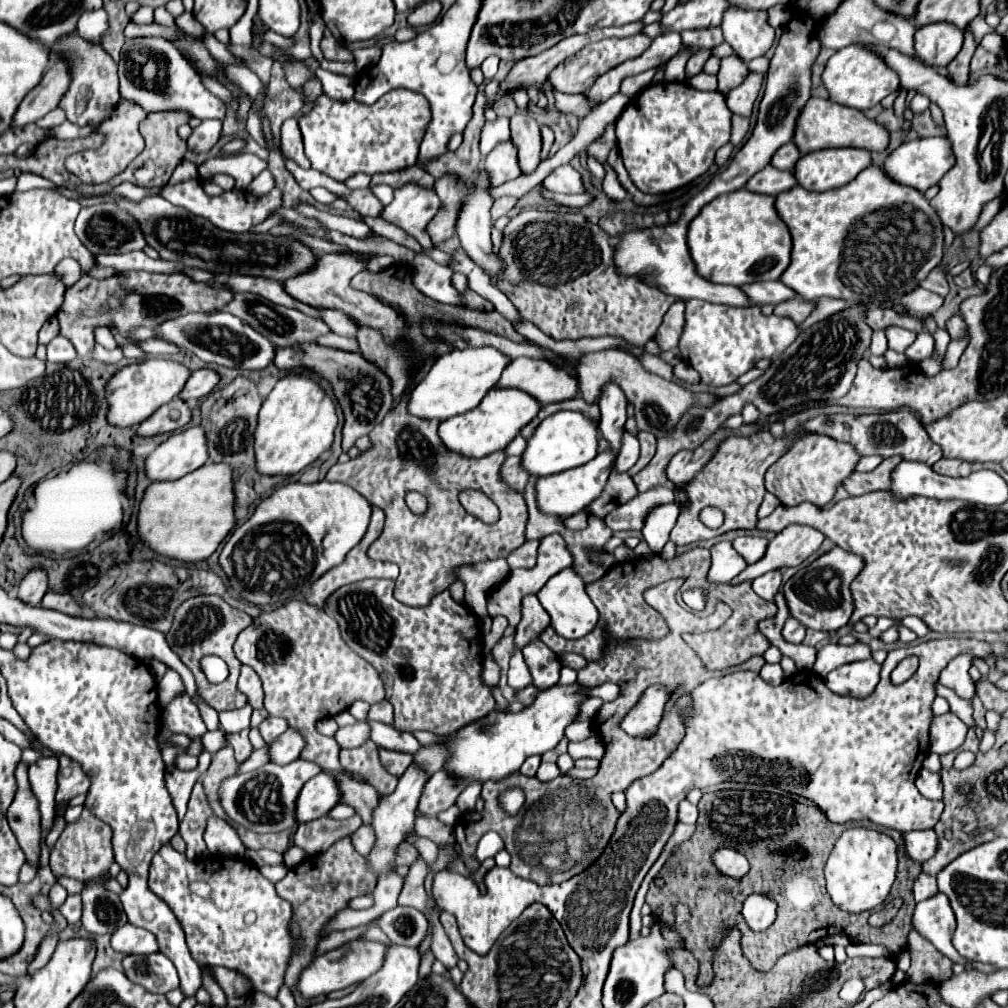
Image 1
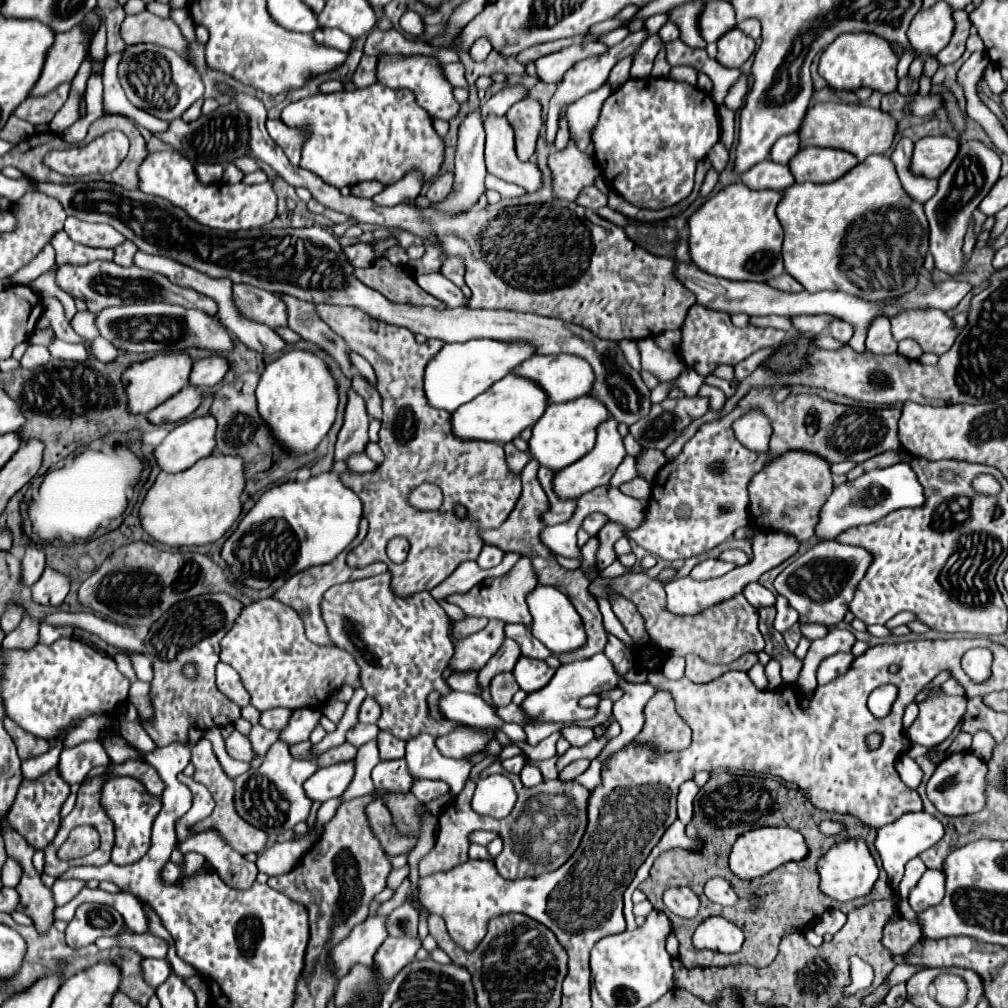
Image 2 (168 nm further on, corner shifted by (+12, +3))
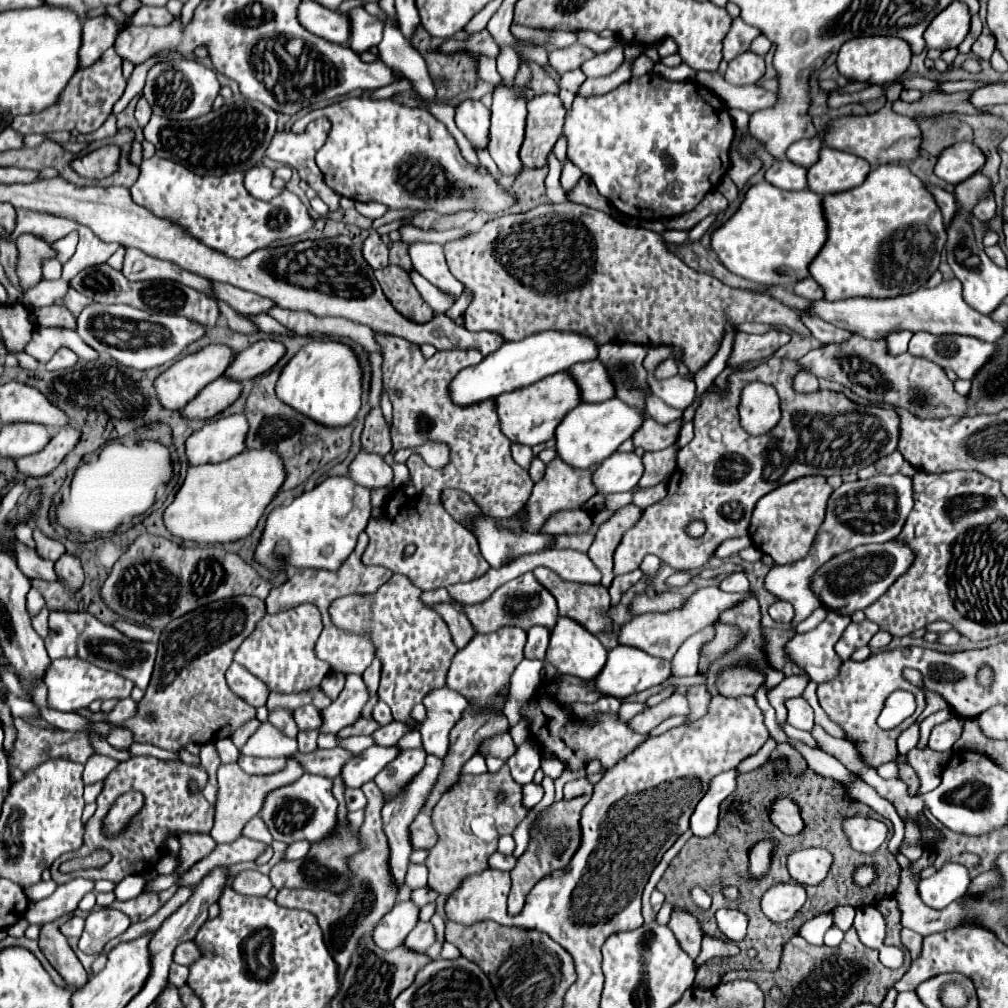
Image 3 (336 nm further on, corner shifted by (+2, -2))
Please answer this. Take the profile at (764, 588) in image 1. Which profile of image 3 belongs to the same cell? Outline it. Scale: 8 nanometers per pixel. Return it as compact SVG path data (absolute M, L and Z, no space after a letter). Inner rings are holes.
M775 602L771 608L769 608L769 614L771 618L777 622L777 624L791 624L793 622L793 616L795 616L795 610L791 604L787 602Z

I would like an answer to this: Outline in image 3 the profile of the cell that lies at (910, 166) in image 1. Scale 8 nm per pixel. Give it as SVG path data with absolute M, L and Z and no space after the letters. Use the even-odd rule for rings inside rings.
M957 142L941 152L935 174L949 184L959 184L979 172L985 164L985 154L973 142Z

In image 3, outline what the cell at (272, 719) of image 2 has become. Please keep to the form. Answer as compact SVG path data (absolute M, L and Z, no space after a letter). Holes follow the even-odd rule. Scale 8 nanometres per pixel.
M313 704L301 706L295 710L295 722L299 726L299 730L311 730L311 728L321 728L323 724L323 716L321 710Z

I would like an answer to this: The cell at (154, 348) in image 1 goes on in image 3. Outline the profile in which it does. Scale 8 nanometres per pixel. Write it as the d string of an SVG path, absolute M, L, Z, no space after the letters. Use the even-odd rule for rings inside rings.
M35 328L31 334L29 344L23 348L29 356L33 356L37 362L45 364L51 360L51 356L59 348L69 348L75 352L81 360L97 360L97 352L87 346L73 330L69 328Z

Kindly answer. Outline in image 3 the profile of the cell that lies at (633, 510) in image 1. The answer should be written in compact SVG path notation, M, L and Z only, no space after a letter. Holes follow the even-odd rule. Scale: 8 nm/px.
M559 510L547 518L539 534L579 534L581 530L589 530L589 526L591 516L585 510Z

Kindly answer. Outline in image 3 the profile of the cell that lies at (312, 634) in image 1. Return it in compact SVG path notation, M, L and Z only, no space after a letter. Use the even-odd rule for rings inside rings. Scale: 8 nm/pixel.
M301 604L273 616L267 614L255 632L235 652L235 662L243 664L247 670L251 670L251 674L259 676L271 688L271 692L291 694L315 688L321 684L323 676L329 674L329 666L315 660L313 652L321 626L321 614L315 604Z

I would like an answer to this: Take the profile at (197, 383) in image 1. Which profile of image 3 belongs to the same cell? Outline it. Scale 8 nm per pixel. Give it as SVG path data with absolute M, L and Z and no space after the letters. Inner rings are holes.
M275 340L255 342L247 350L237 354L237 358L233 358L225 376L235 378L239 382L261 376L269 372L283 356L285 356L285 346L281 342Z

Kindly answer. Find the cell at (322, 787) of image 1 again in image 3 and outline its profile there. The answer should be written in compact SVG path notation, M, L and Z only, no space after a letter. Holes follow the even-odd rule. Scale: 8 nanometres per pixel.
M371 746L363 754L353 756L343 766L343 782L347 788L361 788L365 782L373 780L389 762L399 754L397 746Z

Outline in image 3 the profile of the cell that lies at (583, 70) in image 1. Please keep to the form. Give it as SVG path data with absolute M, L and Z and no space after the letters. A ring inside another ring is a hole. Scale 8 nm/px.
M571 44L567 48L549 50L549 62L559 74L581 68L581 64L593 56L595 56L595 52L589 50L587 46L581 46L581 44Z

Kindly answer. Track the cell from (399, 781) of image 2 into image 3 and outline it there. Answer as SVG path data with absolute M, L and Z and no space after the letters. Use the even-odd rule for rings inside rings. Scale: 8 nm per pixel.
M427 754L427 764L425 768L419 772L419 776L415 776L415 782L411 782L411 786L405 788L405 792L389 802L385 802L383 806L383 812L381 812L381 818L383 818L383 830L385 830L385 836L389 840L389 874L395 882L395 886L403 886L405 884L405 874L407 874L407 866L409 866L409 856L413 852L413 846L411 846L411 832L409 832L409 826L411 822L415 820L415 816L419 814L421 806L423 806L423 800L427 798L427 794L431 792L431 786L435 784L435 778L439 776L439 766L441 766L441 760L433 754Z

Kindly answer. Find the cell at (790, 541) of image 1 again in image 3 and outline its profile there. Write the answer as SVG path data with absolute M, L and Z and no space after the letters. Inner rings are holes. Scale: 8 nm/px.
M715 586L701 588L693 596L689 596L687 606L683 606L683 610L675 610L675 614L641 614L639 618L625 622L617 634L617 640L623 646L633 646L633 648L639 648L651 656L671 660L675 656L675 652L679 650L679 646L691 634L717 622L717 618L723 610L727 610L729 606L735 606L735 602L741 602L745 596L749 596L749 594L727 594Z

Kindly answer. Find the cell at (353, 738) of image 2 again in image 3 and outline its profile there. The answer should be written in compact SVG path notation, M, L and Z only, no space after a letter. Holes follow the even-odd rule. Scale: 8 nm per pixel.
M391 722L391 724L387 724L387 726L381 726L375 734L373 734L373 738L375 738L375 742L379 744L379 746L395 746L405 734L409 734L413 728L411 726L407 726L405 722Z

